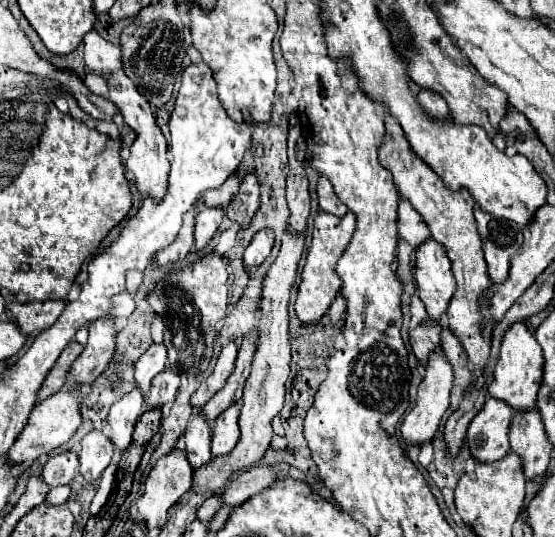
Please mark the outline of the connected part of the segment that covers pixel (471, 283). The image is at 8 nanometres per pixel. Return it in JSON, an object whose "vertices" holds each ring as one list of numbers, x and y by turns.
{"vertices":[[385,111,385,141,381,143,381,149,379,149,379,161,385,169,389,169,393,173,397,191,401,195,405,195,411,201,411,205,421,213,423,221,431,229,433,239,437,243,441,243,447,251,447,257,451,261,451,271,457,279,457,291,453,293,449,309,447,309,449,329,465,347,465,351,469,355,471,373,475,375,477,383,483,383,481,371,489,359,493,323,483,327,481,313,479,313,479,297,481,297,481,293,485,293,485,289,491,285,491,281,487,277,487,263,483,259,481,239,479,239,479,233,475,227,475,219,473,219,475,201,469,195,469,191,465,191,465,189,459,189,459,191,449,189,443,183,443,179,423,159,413,155,413,149,405,137,401,125,389,111]]}

